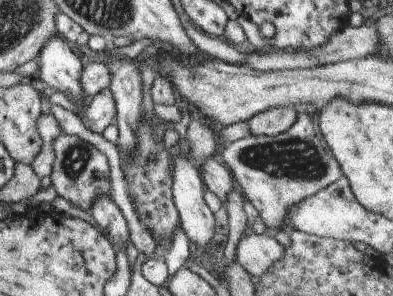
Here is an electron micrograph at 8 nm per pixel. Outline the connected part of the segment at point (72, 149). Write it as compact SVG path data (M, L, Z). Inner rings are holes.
M58 133L51 140L53 161L51 166L51 184L58 196L88 212L91 202L100 195L108 197L108 164L106 157L93 145L75 136Z

